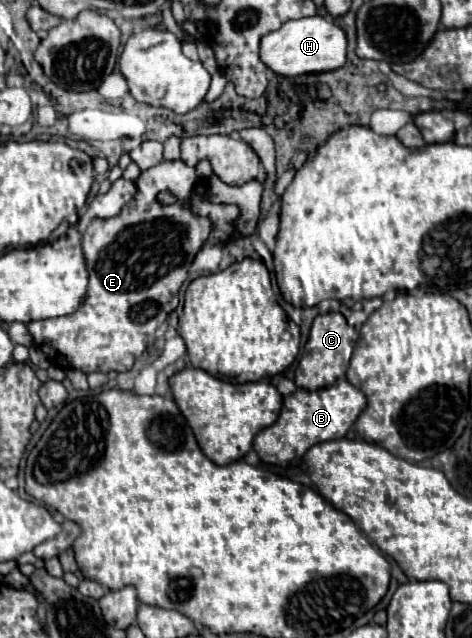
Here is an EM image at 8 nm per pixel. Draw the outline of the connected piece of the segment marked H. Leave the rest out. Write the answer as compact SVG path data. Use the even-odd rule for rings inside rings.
M324 16L290 20L282 28L262 36L260 60L272 72L276 72L278 76L284 76L284 78L330 72L330 70L344 66L344 62L346 62L346 36L330 18L324 18Z

